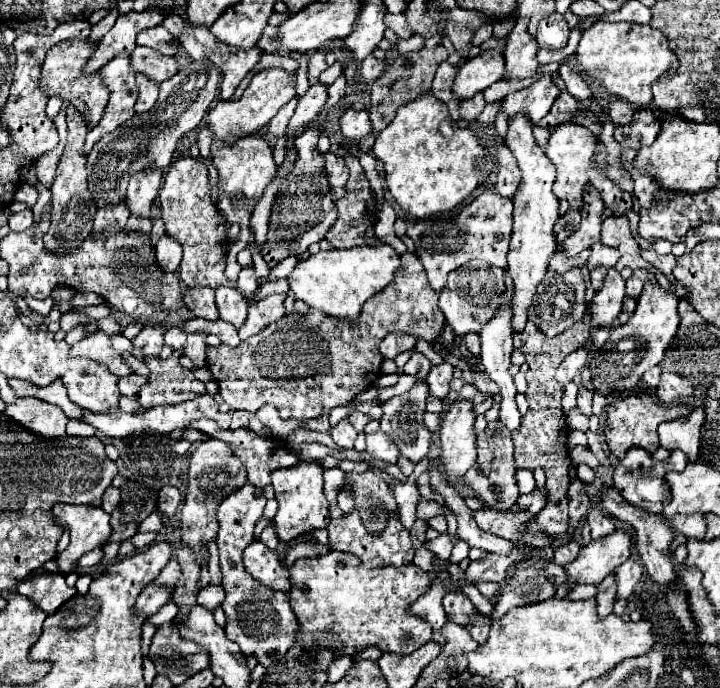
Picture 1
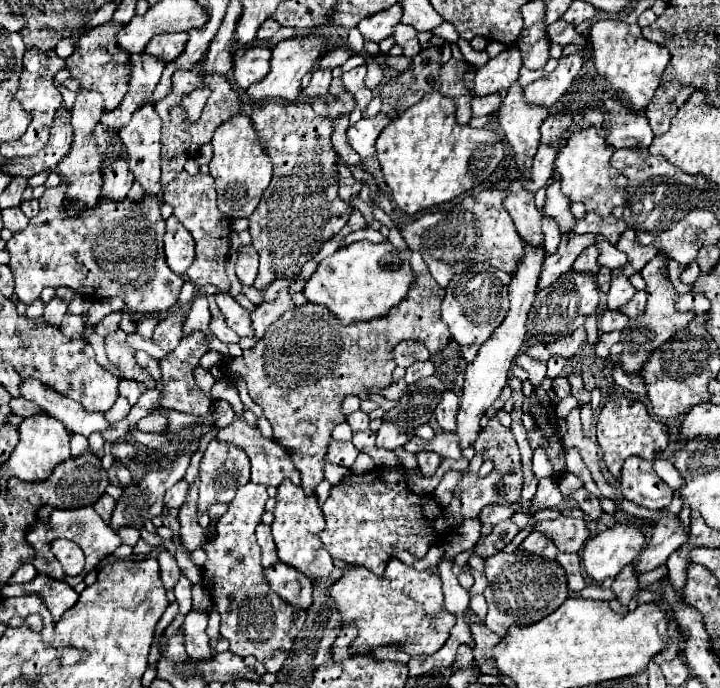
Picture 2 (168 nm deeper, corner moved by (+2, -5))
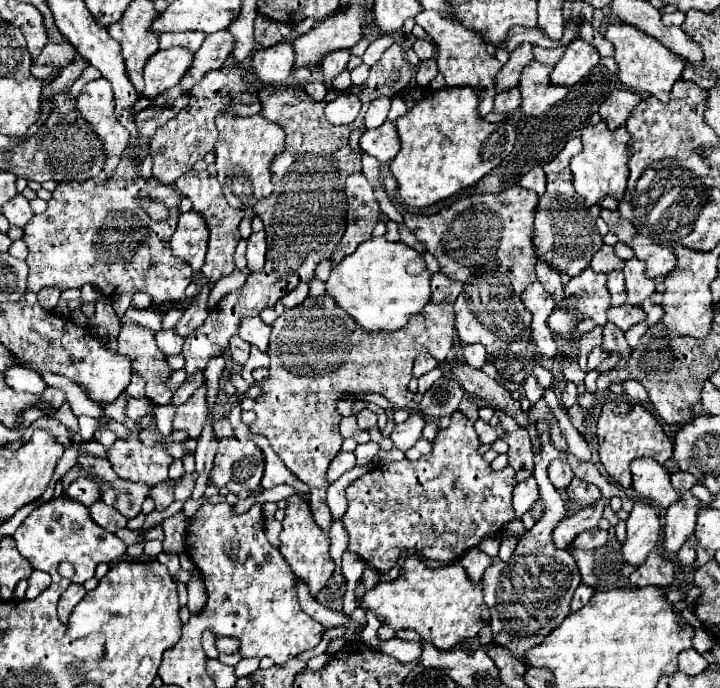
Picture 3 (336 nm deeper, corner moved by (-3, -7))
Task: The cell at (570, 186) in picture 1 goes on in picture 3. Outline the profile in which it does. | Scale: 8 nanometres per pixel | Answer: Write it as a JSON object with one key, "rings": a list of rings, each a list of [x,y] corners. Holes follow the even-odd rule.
{"rings":[[[601,121],[595,127],[587,127],[581,135],[583,139],[583,151],[571,159],[571,171],[573,171],[573,187],[581,197],[585,197],[587,205],[601,205],[605,197],[613,197],[617,201],[623,199],[627,179],[629,179],[629,139],[631,135],[627,133],[625,127],[617,131],[609,131],[607,125]]]}

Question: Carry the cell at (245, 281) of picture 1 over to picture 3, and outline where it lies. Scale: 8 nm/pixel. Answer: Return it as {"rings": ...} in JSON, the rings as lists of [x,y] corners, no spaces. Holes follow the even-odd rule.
{"rings":[[[259,231],[259,233],[253,233],[249,239],[247,239],[247,267],[251,273],[257,273],[261,271],[261,267],[265,265],[265,251],[267,251],[267,245],[265,245],[265,231]]]}

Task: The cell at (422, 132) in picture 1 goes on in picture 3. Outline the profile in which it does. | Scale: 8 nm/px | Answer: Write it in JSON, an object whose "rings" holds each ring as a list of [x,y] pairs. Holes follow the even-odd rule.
{"rings":[[[443,87],[429,95],[425,101],[417,103],[401,119],[397,119],[397,135],[401,141],[399,153],[389,163],[391,173],[399,183],[399,193],[409,207],[423,209],[435,205],[451,195],[475,185],[489,171],[493,171],[515,145],[515,127],[511,123],[487,123],[477,113],[477,95],[469,87]]]}

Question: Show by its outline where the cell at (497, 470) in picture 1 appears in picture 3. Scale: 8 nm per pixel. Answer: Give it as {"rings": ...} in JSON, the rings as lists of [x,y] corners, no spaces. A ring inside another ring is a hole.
{"rings":[[[495,411],[491,419],[491,427],[497,431],[499,439],[509,445],[509,467],[515,469],[517,481],[525,481],[533,473],[533,445],[525,427],[517,425],[517,421],[501,411]]]}

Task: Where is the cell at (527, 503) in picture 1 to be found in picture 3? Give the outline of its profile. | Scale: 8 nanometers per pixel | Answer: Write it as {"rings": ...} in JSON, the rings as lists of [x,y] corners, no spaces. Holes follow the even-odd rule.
{"rings":[[[559,459],[551,461],[551,465],[549,465],[549,479],[555,485],[555,489],[559,489],[559,491],[567,489],[569,483],[571,483],[571,479],[573,479],[569,463],[565,459],[563,461],[559,461]]]}

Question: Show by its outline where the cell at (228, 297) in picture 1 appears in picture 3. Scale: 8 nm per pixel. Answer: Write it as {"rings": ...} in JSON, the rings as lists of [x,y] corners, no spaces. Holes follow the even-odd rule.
{"rings":[[[243,317],[239,325],[239,337],[251,345],[257,345],[261,351],[267,351],[271,327],[261,321],[261,317]]]}

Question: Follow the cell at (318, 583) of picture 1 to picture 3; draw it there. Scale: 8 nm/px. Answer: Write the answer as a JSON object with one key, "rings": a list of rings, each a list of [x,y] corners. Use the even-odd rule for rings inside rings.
{"rings":[[[417,555],[405,557],[403,573],[395,581],[383,581],[369,589],[359,599],[359,607],[383,619],[377,633],[381,641],[393,639],[401,629],[413,629],[423,641],[433,643],[439,651],[449,651],[461,641],[475,637],[489,621],[481,583],[471,585],[465,569],[459,563],[441,569],[429,569],[419,561]]]}

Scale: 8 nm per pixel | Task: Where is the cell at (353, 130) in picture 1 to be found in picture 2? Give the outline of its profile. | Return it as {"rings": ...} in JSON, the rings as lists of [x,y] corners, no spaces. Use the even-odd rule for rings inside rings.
{"rings":[[[378,113],[376,117],[370,117],[370,119],[360,119],[354,127],[348,129],[348,143],[350,147],[362,157],[362,159],[368,159],[376,153],[374,149],[374,143],[378,139],[378,135],[382,133],[382,129],[390,123],[392,119],[384,113]]]}

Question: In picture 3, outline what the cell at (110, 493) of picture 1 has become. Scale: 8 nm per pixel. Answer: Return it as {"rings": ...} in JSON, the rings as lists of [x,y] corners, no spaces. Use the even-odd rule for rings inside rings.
{"rings":[[[97,501],[91,509],[89,509],[89,515],[93,517],[93,521],[101,527],[105,527],[107,531],[117,531],[121,527],[127,525],[127,517],[123,517],[121,513],[117,513],[115,507],[109,507],[105,505],[103,501]]]}

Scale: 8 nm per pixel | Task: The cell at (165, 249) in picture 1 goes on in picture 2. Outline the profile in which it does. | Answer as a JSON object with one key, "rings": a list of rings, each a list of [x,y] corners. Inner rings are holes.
{"rings":[[[174,215],[166,221],[164,249],[166,249],[168,267],[178,275],[186,273],[186,269],[194,261],[194,239],[190,231]]]}

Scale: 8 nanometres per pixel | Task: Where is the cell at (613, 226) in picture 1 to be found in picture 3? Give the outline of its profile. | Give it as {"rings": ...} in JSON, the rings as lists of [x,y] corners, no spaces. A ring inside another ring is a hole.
{"rings":[[[637,235],[631,241],[631,249],[635,251],[635,257],[647,265],[645,273],[647,277],[665,277],[669,269],[675,265],[675,253],[669,247],[659,247],[651,239]]]}

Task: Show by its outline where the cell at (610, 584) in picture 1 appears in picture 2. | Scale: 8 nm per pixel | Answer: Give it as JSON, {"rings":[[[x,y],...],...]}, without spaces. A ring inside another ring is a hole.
{"rings":[[[630,563],[626,569],[622,569],[612,585],[612,591],[618,595],[618,601],[622,605],[628,605],[634,591],[636,591],[636,575],[634,575],[634,565]]]}

